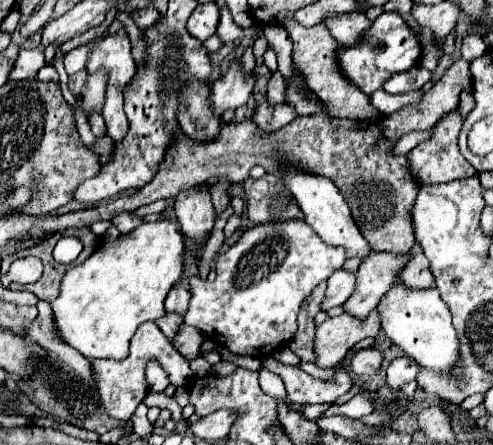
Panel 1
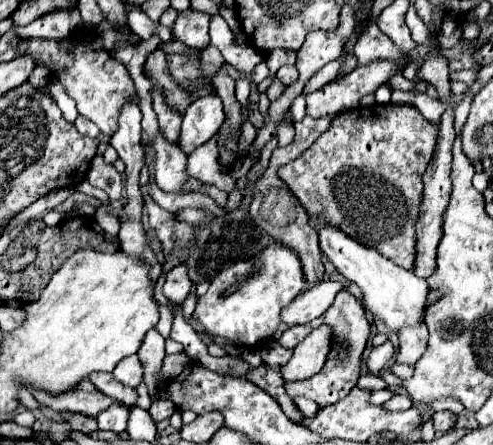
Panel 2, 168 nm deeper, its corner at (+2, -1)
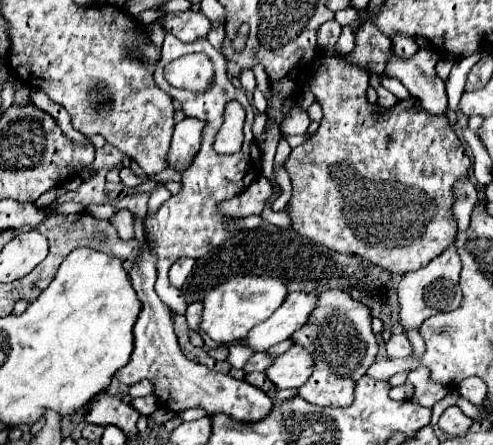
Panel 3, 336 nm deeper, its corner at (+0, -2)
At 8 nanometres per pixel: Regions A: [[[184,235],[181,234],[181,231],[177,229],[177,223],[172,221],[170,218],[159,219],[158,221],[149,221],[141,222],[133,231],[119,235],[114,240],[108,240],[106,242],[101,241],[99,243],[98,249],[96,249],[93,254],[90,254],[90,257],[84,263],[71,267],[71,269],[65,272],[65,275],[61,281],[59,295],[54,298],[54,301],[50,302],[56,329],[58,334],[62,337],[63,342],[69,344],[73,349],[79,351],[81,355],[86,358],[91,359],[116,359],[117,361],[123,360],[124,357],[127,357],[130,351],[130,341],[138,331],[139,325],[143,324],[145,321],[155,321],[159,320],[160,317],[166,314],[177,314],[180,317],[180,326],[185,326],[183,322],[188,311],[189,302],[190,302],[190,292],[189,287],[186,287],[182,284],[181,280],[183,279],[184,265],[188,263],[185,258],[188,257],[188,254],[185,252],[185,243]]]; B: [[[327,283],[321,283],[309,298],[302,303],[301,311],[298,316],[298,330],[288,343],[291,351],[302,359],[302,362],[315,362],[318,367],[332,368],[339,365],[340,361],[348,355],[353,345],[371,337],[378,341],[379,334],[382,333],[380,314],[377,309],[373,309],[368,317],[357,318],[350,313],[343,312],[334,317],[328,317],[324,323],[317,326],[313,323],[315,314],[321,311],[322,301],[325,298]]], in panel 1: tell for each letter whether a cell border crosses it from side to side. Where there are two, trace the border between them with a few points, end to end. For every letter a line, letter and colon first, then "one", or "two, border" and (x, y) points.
A: two, border (180, 282), (177, 282), (164, 298), (163, 308), (166, 313)
B: two, border (316, 327), (313, 335), (315, 361)

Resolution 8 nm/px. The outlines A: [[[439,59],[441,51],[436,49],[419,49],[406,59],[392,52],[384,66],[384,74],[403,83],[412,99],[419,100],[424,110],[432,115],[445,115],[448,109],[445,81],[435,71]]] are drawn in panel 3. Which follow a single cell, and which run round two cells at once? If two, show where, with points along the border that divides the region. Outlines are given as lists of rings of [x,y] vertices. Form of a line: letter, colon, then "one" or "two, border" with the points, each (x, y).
A: one

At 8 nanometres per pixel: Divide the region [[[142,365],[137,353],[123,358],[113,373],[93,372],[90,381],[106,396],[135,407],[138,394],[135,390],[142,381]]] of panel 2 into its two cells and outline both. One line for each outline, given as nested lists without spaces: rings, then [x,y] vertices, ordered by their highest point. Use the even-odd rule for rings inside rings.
[[[137,353],[123,358],[116,368],[113,369],[113,376],[118,382],[133,389],[137,388],[142,381],[142,365]]]
[[[93,372],[89,379],[106,396],[124,402],[128,407],[135,407],[138,398],[136,390],[118,382],[112,373]]]

